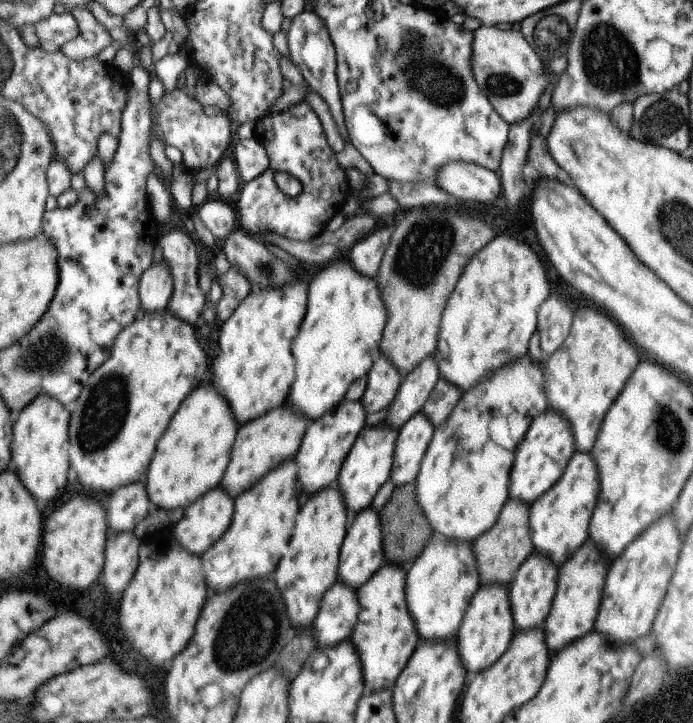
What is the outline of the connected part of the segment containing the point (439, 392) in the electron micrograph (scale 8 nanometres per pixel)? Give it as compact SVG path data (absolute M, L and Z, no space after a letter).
M440 379L423 411L427 418L433 422L433 426L439 428L451 416L451 412L455 410L462 396L463 392L461 392L461 388L457 388L457 384Z

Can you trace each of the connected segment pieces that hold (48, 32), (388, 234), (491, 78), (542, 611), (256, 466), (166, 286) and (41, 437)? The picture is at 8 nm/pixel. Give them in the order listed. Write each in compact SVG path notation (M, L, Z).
M53 12L49 18L37 22L35 28L37 28L37 34L40 36L40 44L53 40L62 46L80 35L77 19L72 13L67 12L63 14Z
M383 226L381 230L378 228L375 234L371 234L367 240L361 240L351 252L351 262L355 264L355 270L361 270L369 278L378 276L379 266L389 248L393 233L392 226Z
M483 25L474 31L474 35L475 78L490 97L491 104L510 125L529 118L537 110L541 96L551 84L552 75L547 74L543 60L521 31L499 30Z
M534 550L530 558L522 564L510 586L511 608L515 616L515 628L517 632L544 628L547 617L550 615L555 595L558 591L560 567L547 556Z
M279 408L279 412L271 412L271 416L261 416L259 420L245 424L239 430L239 440L233 450L231 468L227 468L227 476L223 478L223 488L233 498L237 498L239 494L249 490L249 482L251 482L251 486L257 484L265 474L269 474L277 466L281 466L283 462L296 458L311 422L309 418L305 420L299 414L295 416L287 408Z
M162 259L151 265L142 276L140 284L142 313L166 310L174 290L175 280L171 276L167 260Z
M43 394L33 400L16 420L11 466L37 500L55 500L70 480L71 415L71 409L65 404L49 394Z

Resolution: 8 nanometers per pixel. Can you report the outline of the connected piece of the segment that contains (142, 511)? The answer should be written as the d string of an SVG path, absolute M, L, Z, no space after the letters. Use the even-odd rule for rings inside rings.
M133 482L115 490L105 502L108 508L109 530L115 534L135 530L137 524L145 520L151 510L151 502L147 498L143 482Z

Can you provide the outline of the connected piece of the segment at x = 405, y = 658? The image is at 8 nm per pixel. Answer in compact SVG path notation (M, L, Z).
M386 563L359 589L359 622L350 640L359 650L359 656L363 660L364 682L370 692L385 688L394 690L398 678L422 641L419 628L407 606L407 573L406 566L401 568Z

